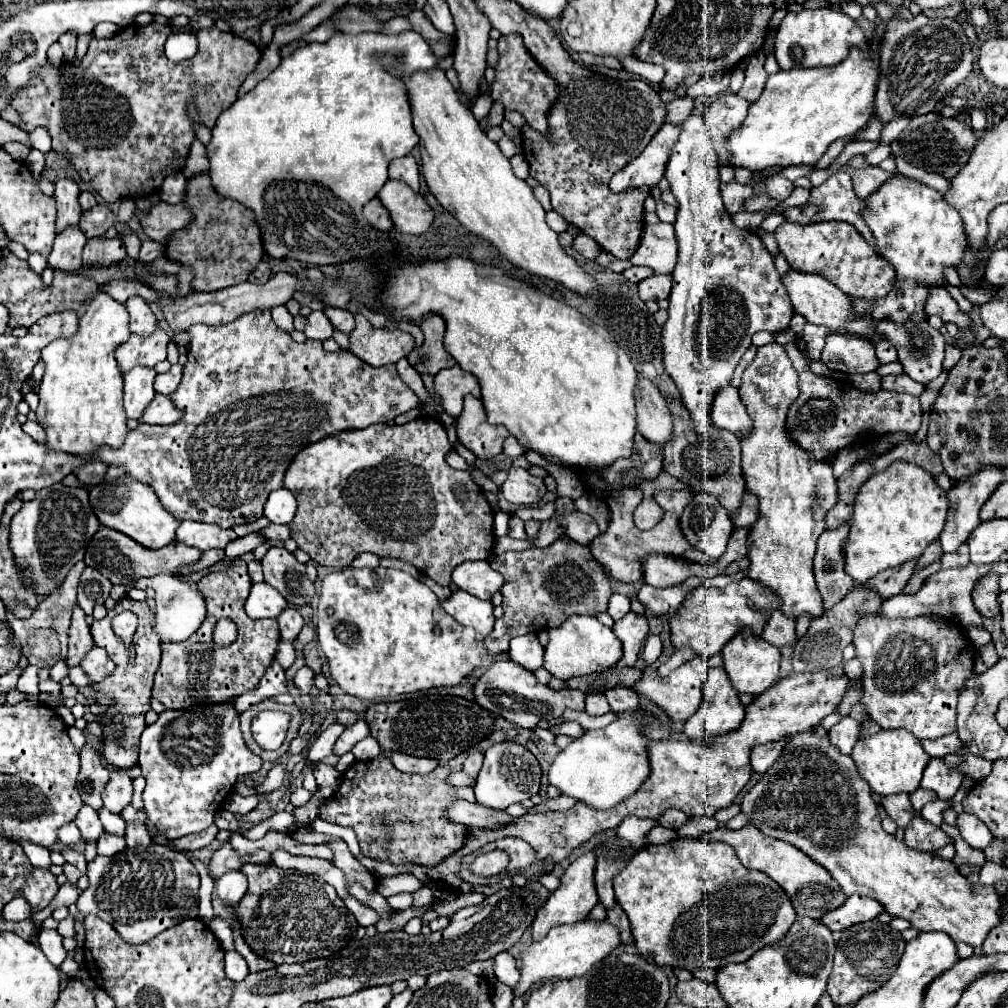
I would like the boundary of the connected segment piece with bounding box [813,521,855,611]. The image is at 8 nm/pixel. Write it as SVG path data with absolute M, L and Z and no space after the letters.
M845 521L839 529L829 529L817 539L813 571L825 611L837 605L855 587L855 581L851 581L843 569L843 545L847 541L849 525L851 523Z

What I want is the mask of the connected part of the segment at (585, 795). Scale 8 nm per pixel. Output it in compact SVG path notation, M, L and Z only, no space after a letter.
M643 711L621 713L611 725L587 731L581 739L565 747L549 767L549 783L563 795L569 795L589 807L609 809L635 793L649 775L647 739L639 731L639 715Z

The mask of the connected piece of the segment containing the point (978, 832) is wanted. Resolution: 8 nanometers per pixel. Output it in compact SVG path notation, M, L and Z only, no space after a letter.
M963 811L957 813L957 821L955 821L955 827L959 829L961 837L975 849L985 849L991 841L993 841L993 835L991 831L987 829L987 825L983 821L977 821L977 817L973 815L967 815Z

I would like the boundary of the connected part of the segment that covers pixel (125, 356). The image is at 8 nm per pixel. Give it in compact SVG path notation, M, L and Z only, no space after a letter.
M157 327L155 333L147 337L139 337L137 333L131 333L131 337L115 349L115 357L119 361L121 373L127 373L135 365L155 367L159 361L165 361L167 343L169 343L169 335L161 327Z

